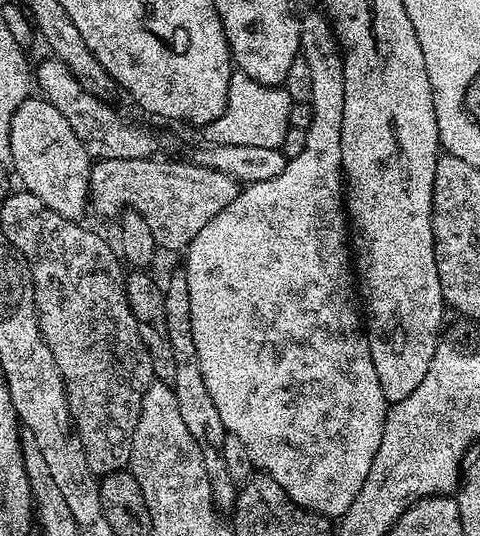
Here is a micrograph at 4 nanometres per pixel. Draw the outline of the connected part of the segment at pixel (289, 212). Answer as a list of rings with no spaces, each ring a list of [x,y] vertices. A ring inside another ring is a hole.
[[[306,28],[301,35],[303,56],[311,69],[311,95],[308,102],[311,104],[312,117],[305,129],[305,145],[299,155],[288,158],[286,169],[274,178],[246,184],[230,205],[223,207],[223,211],[219,211],[193,236],[183,253],[183,272],[191,305],[191,335],[195,339],[195,352],[199,354],[199,371],[203,371],[207,395],[211,395],[215,403],[215,411],[219,411],[219,419],[226,433],[239,435],[239,440],[247,446],[247,451],[251,451],[254,466],[275,479],[275,483],[283,487],[286,497],[298,507],[308,509],[311,513],[320,513],[323,517],[339,519],[347,511],[347,507],[355,503],[355,495],[359,495],[359,487],[363,487],[363,479],[367,479],[367,471],[371,471],[371,463],[375,459],[375,451],[379,451],[383,435],[387,402],[383,387],[379,387],[379,375],[375,375],[375,363],[371,363],[371,347],[365,338],[363,317],[355,296],[355,277],[351,272],[351,249],[347,244],[347,213],[343,208],[341,172],[342,119],[345,118],[342,91],[344,74],[339,72],[336,56],[325,57],[335,49],[334,42],[330,38],[329,41],[321,37],[317,29]]]

